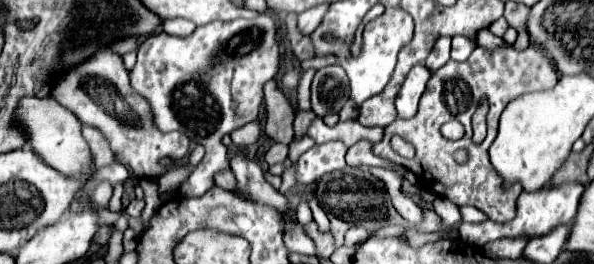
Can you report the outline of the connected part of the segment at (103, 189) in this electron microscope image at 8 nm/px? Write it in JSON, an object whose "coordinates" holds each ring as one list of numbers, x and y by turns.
{"coordinates":[[102,181,94,187,94,191,90,193,90,201,98,203,100,207,106,207,108,209,108,203,110,203,110,197,112,197,112,185,108,181]]}

